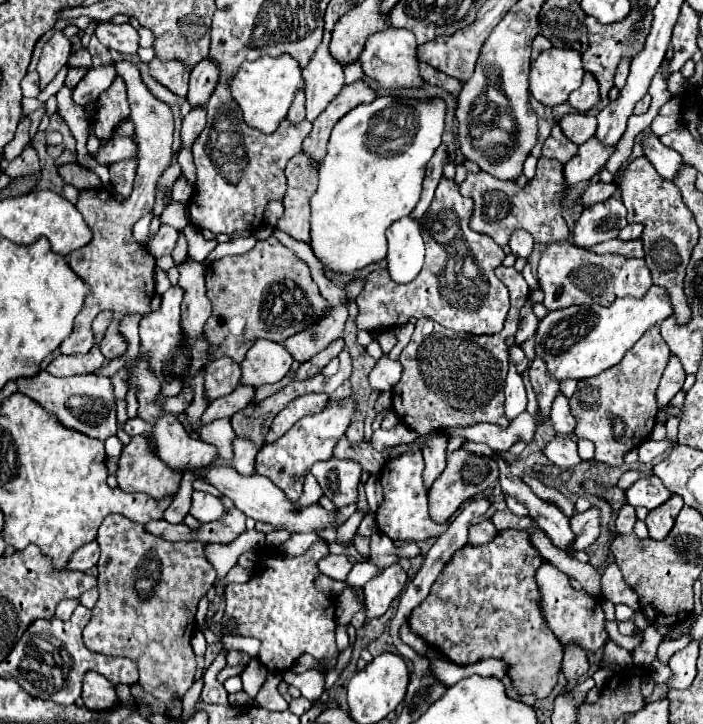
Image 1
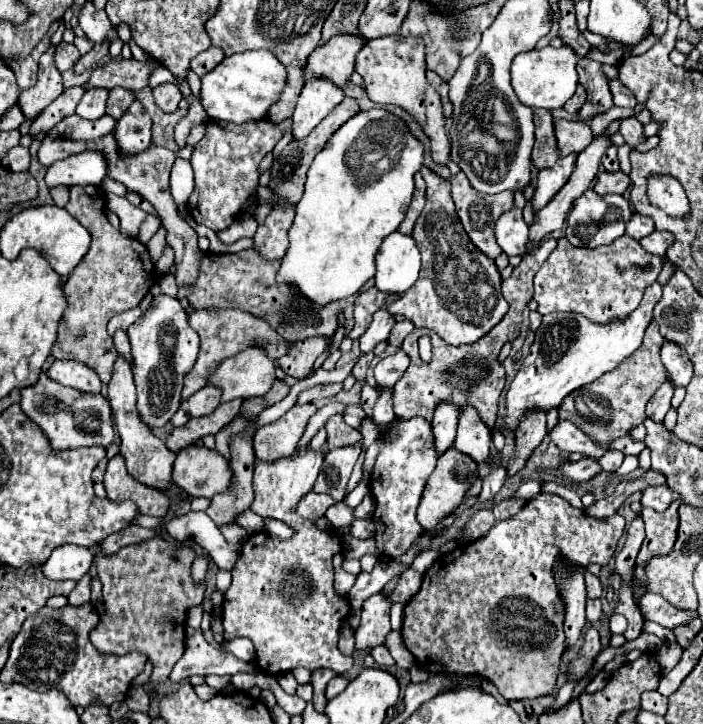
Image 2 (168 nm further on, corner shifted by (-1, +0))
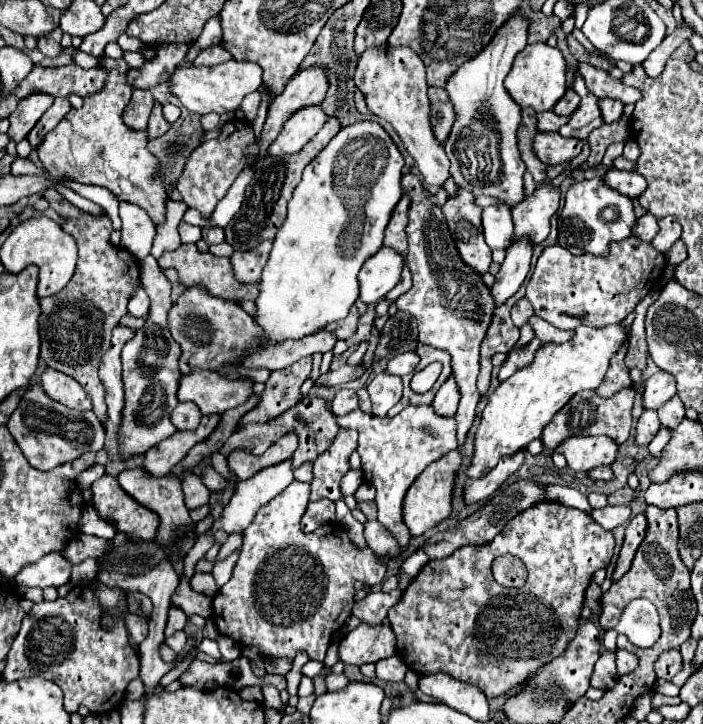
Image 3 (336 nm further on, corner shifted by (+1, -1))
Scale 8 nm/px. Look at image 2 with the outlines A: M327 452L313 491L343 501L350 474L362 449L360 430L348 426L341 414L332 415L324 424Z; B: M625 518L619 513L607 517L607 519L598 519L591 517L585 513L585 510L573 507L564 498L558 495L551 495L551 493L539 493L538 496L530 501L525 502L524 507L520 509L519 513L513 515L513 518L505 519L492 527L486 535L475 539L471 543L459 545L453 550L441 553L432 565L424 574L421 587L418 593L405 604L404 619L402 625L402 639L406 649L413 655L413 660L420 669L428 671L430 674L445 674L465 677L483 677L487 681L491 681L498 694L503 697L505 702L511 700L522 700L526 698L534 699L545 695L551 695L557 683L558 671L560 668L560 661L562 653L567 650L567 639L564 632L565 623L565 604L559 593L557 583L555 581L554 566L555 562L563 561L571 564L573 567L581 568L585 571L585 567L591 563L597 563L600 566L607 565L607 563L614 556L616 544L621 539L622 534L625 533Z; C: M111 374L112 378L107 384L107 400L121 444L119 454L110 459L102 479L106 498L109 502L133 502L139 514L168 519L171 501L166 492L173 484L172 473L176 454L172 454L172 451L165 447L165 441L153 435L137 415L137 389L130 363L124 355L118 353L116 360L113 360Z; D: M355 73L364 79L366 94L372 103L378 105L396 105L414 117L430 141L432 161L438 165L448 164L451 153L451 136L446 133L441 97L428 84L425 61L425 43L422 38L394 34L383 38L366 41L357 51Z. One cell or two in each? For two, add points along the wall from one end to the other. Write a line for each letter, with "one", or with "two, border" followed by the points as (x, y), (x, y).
A: two, border (360, 442), (348, 443), (327, 450)
B: one
C: two, border (118, 454), (124, 461), (124, 469), (133, 478), (144, 485), (151, 486), (165, 493)
D: one

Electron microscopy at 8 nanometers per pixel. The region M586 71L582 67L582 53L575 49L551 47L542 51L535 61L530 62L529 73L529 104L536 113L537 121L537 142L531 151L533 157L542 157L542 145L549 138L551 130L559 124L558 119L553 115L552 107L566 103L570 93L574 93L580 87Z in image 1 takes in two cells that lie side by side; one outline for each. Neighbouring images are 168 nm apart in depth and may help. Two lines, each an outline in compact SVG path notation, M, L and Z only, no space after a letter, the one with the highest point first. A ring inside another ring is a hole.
M551 47L530 62L529 92L545 106L562 105L580 87L585 73L582 53Z
M533 96L529 97L529 104L530 107L533 109L533 112L536 113L536 117L538 119L537 121L537 142L536 145L534 145L534 148L531 151L531 154L533 157L537 157L537 159L540 159L542 157L542 145L544 141L549 138L549 135L551 134L551 130L555 125L559 124L558 119L553 115L552 107L548 107L541 104L537 99L535 99Z

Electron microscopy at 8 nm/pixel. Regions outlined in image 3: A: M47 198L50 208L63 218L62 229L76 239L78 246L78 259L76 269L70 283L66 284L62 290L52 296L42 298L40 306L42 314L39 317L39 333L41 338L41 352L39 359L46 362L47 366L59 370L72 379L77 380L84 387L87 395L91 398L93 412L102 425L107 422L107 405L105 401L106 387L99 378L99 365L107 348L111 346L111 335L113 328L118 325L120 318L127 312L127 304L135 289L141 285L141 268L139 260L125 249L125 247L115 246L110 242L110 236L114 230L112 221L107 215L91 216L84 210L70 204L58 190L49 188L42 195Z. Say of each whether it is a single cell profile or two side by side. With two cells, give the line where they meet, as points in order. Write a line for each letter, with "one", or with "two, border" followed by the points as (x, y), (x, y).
A: one

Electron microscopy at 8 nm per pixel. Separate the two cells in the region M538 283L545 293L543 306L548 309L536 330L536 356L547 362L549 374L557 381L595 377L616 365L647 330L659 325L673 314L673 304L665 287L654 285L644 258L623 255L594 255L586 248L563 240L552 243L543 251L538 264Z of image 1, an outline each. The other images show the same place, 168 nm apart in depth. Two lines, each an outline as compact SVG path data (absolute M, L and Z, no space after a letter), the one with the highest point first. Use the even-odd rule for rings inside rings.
M565 240L549 244L543 251L538 265L538 283L545 293L542 304L548 311L575 305L599 304L608 307L620 297L641 298L649 287L654 285L644 258L616 254L594 255L586 248Z
M651 285L641 298L615 299L608 307L599 304L575 305L548 311L536 330L536 356L547 362L549 374L557 381L595 377L616 365L647 330L673 314L673 304L665 287Z

